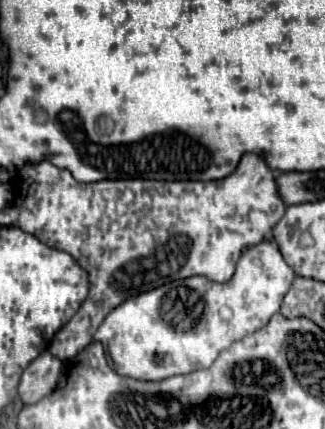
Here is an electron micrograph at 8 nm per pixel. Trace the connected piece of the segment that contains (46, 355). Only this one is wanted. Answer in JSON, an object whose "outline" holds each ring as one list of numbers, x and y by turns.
{"outline":[[43,351,35,361,29,363,29,367,21,375,19,395,23,403,31,405,37,403,41,397,49,395,57,385,59,373,61,373,61,361,49,351]]}

